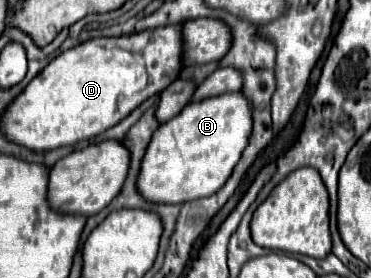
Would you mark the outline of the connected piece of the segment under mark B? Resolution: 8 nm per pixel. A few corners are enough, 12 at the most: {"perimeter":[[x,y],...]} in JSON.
{"perimeter":[[239,91],[159,125],[137,191],[177,205],[213,195],[251,135]]}

